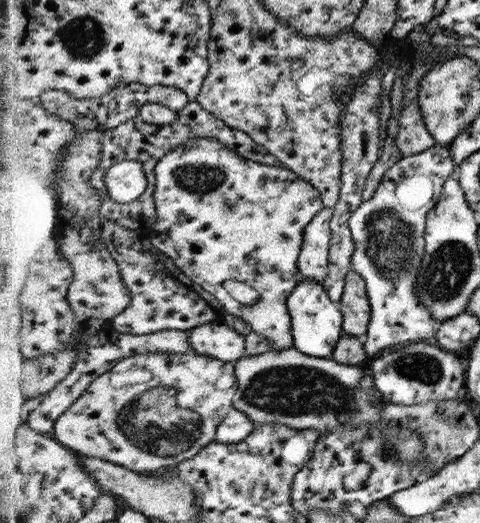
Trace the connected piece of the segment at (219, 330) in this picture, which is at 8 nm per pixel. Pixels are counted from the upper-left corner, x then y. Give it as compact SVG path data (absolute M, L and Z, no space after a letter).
M222 319L190 331L190 339L193 351L225 362L237 363L247 351L247 337Z

